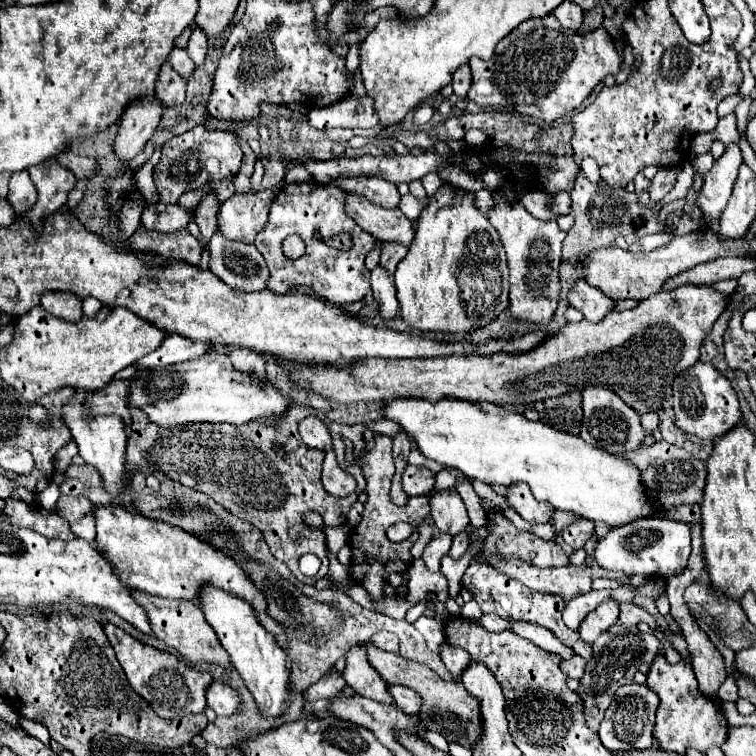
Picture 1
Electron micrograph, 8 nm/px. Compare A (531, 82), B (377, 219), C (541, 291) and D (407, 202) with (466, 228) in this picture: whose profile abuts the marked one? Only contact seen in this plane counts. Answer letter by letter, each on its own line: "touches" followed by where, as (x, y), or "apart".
A: apart
B: touches (414, 235)
C: touches (505, 257)
D: touches (421, 210)

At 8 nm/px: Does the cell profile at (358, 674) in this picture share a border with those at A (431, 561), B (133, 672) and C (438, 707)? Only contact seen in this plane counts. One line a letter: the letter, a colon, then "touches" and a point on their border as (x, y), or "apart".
A: apart
B: apart
C: touches (373, 666)

